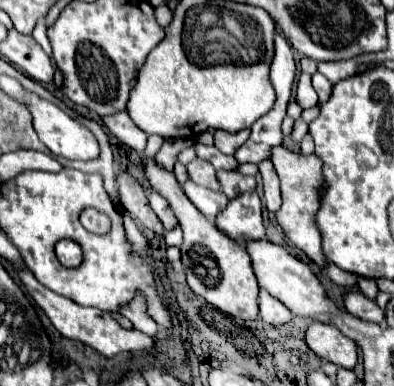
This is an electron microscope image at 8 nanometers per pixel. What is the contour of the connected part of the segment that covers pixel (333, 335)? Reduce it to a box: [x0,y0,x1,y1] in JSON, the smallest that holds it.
[305,322,357,370]

